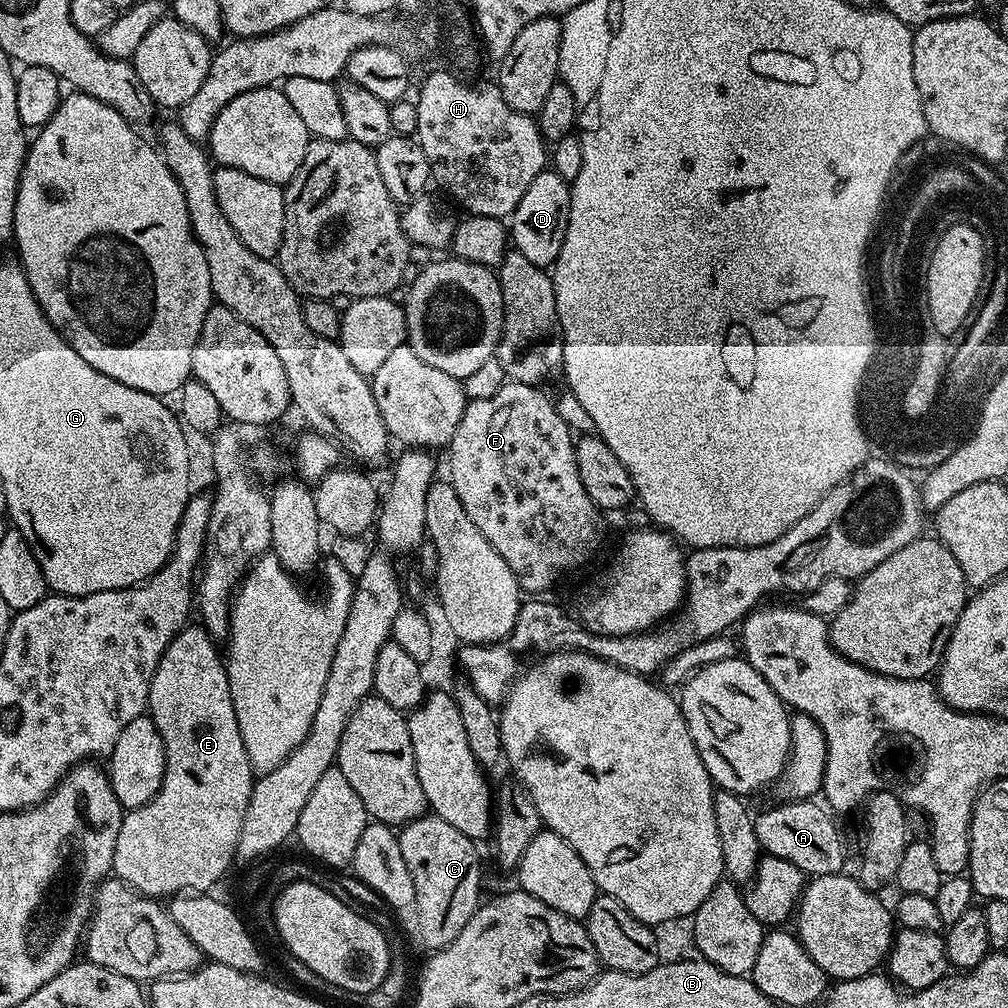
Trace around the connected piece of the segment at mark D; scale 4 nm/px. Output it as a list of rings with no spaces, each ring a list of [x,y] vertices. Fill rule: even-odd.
[[[545,170],[526,186],[526,194],[522,194],[522,202],[512,211],[510,217],[510,244],[515,251],[534,262],[534,266],[545,270],[551,269],[558,254],[562,250],[562,238],[566,234],[566,226],[570,218],[570,202],[572,190],[569,181],[563,180],[556,172]]]

